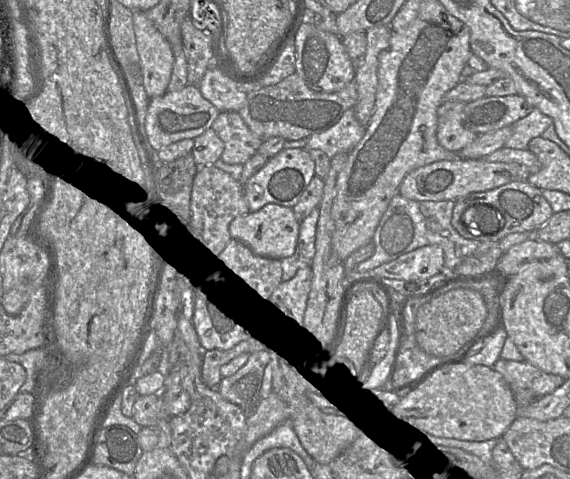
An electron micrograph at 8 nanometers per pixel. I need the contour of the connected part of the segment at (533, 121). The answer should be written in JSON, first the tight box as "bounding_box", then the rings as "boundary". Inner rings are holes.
{"bounding_box":[504,108,552,150],"boundary":[[[533,108],[528,115],[510,125],[512,134],[504,146],[519,150],[528,149],[529,141],[540,137],[552,123],[549,116],[543,114],[539,109]]]}

